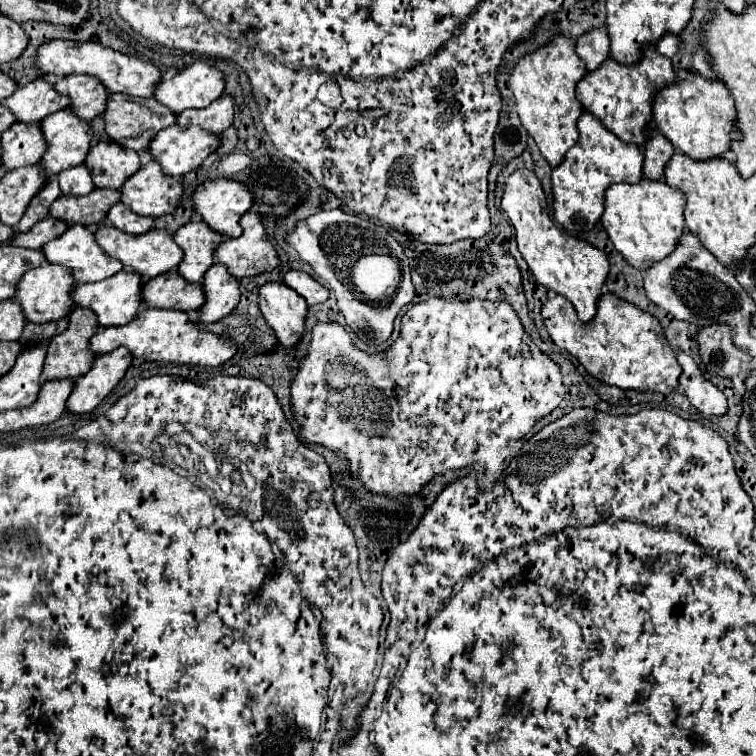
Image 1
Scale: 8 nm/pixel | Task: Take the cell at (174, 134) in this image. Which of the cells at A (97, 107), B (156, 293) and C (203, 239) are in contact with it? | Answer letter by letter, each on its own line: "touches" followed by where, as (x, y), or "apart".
A: apart
B: apart
C: apart

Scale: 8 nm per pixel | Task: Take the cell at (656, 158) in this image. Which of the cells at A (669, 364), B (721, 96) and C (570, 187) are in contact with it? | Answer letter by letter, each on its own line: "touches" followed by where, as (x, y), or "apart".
A: apart
B: touches (665, 138)
C: touches (642, 162)

